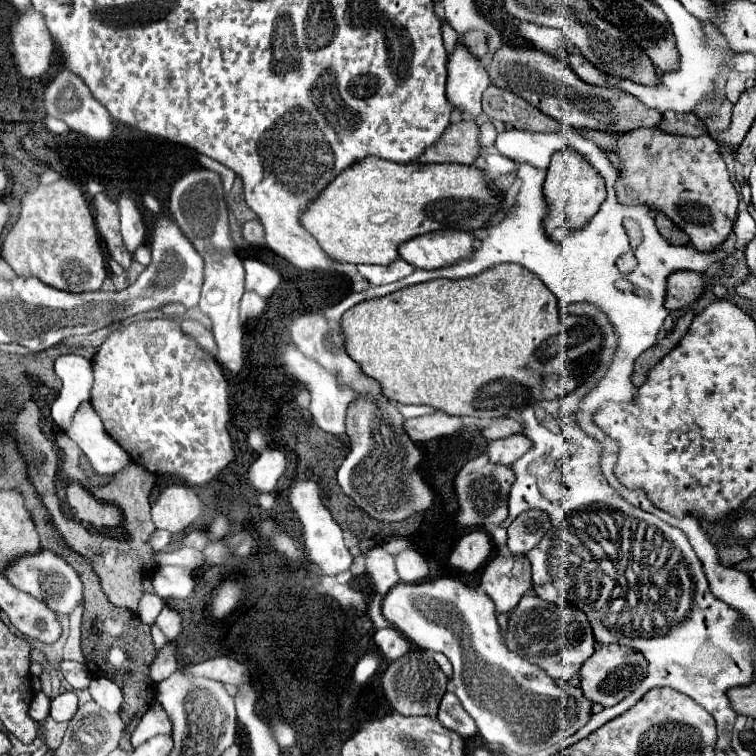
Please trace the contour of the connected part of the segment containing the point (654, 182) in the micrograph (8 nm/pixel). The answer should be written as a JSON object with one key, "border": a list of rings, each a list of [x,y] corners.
{"border":[[[642,127],[618,135],[616,155],[620,159],[616,193],[622,205],[648,205],[662,211],[690,237],[692,245],[698,251],[718,249],[732,233],[732,225],[736,221],[736,209],[738,209],[738,193],[730,181],[730,173],[720,155],[718,143],[710,135],[686,137],[686,135],[666,133],[658,127],[652,129]]]}

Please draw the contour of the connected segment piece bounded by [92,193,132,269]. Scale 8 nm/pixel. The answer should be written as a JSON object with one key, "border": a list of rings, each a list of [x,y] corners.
{"border":[[[98,193],[94,199],[94,209],[96,209],[96,215],[94,215],[94,221],[98,225],[98,233],[110,253],[110,257],[122,265],[124,269],[130,267],[132,263],[132,255],[128,253],[128,249],[124,247],[124,241],[122,241],[122,235],[120,235],[120,215],[118,215],[118,205],[108,199],[104,193]]]}

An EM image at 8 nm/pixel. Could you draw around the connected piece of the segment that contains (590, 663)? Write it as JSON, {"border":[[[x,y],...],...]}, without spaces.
{"border":[[[598,645],[594,655],[590,659],[586,659],[586,663],[582,663],[580,671],[580,689],[582,695],[586,695],[586,699],[590,699],[592,703],[598,703],[602,707],[612,707],[618,701],[622,701],[628,693],[632,693],[640,681],[646,677],[646,661],[644,657],[624,645]]]}

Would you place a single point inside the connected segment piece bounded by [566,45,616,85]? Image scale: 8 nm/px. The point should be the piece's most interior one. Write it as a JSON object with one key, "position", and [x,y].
{"position":[585,69]}

